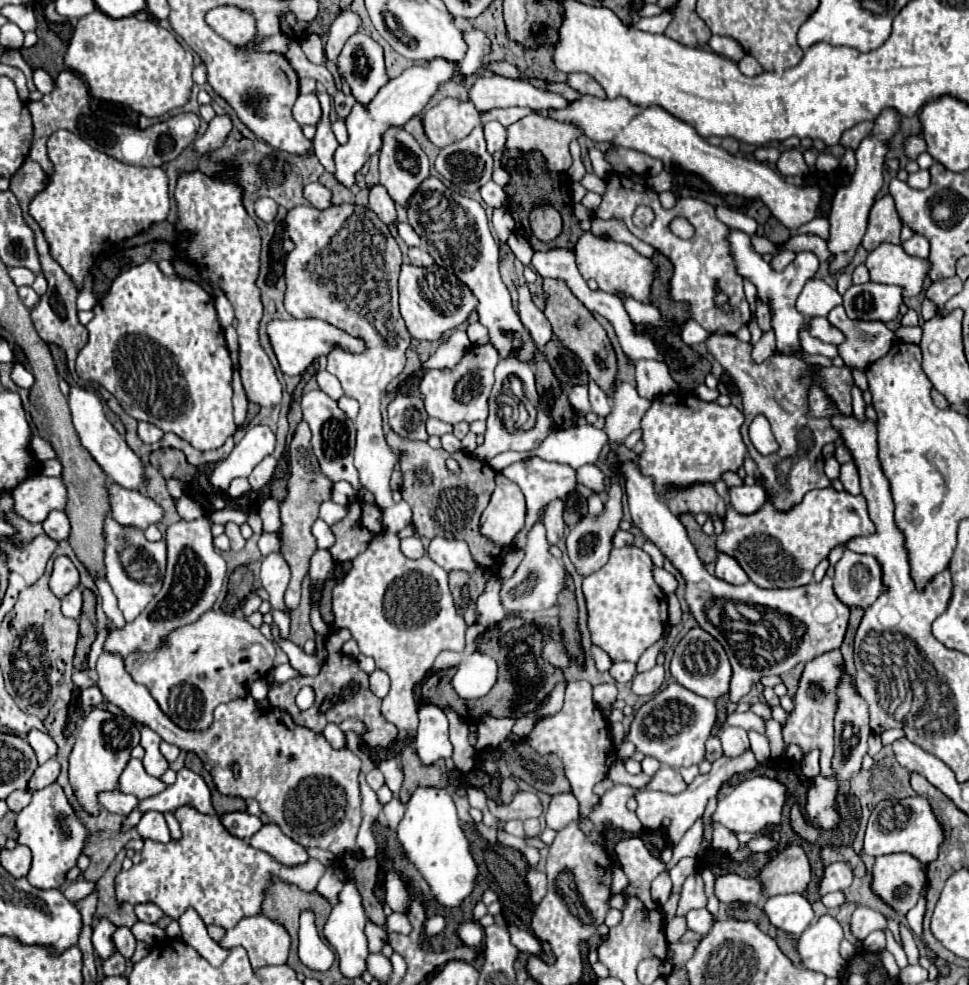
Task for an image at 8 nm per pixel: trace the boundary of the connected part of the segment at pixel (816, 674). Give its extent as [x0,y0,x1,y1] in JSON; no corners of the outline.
[782,649,842,775]

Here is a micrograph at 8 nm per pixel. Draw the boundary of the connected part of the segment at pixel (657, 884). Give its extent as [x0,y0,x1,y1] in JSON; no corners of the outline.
[650,871,672,905]

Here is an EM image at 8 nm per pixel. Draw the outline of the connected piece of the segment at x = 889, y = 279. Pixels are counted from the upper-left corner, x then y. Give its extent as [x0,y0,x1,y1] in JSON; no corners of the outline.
[866,243,926,297]

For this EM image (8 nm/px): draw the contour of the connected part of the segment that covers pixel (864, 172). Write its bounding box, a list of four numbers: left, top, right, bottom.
[828,109,900,273]

